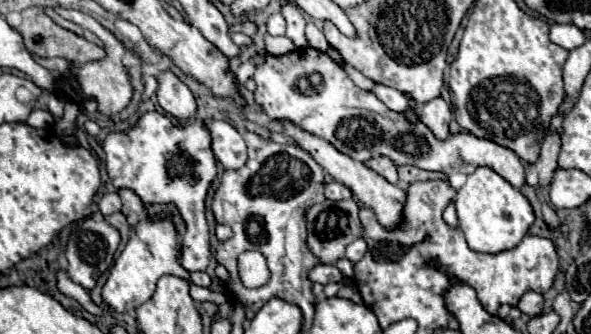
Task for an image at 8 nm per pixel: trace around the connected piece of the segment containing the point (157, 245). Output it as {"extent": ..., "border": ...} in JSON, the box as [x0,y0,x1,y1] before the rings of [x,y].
{"extent":[102,217,190,313],"border":[[[168,217],[140,221],[140,225],[134,231],[134,237],[126,243],[124,251],[116,259],[114,267],[110,269],[110,275],[102,287],[102,303],[112,313],[134,311],[138,305],[146,303],[154,295],[156,281],[162,275],[176,275],[176,277],[190,281],[190,273],[182,269],[182,265],[178,263],[176,229],[174,229],[172,219]]]}

